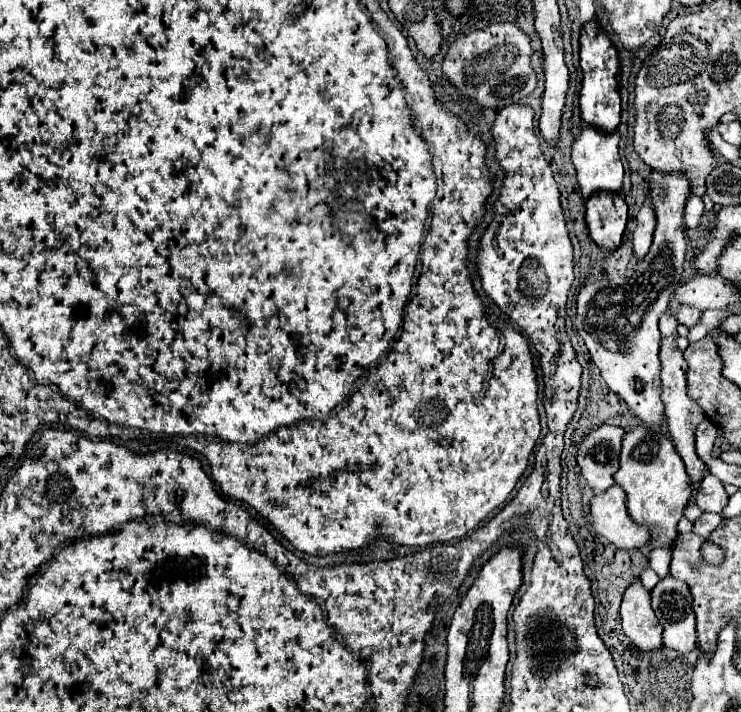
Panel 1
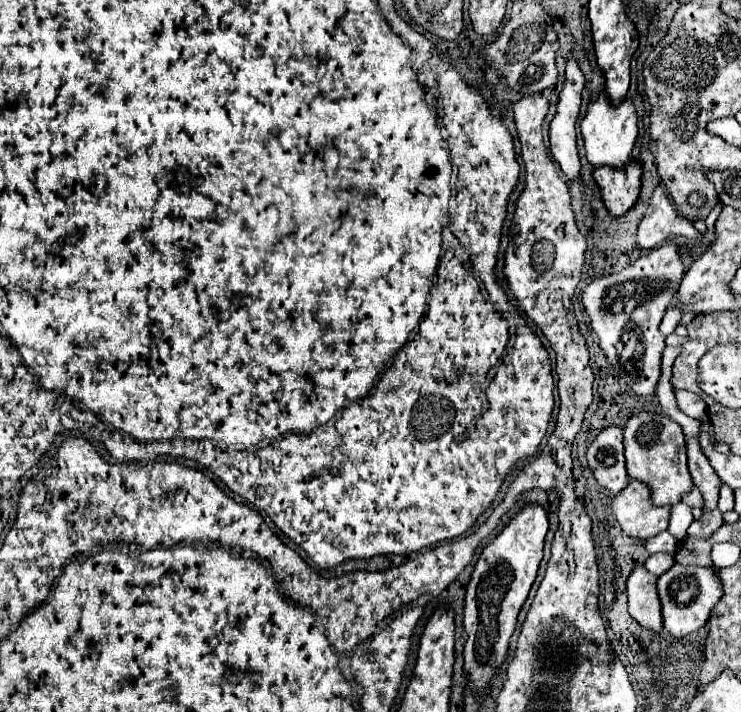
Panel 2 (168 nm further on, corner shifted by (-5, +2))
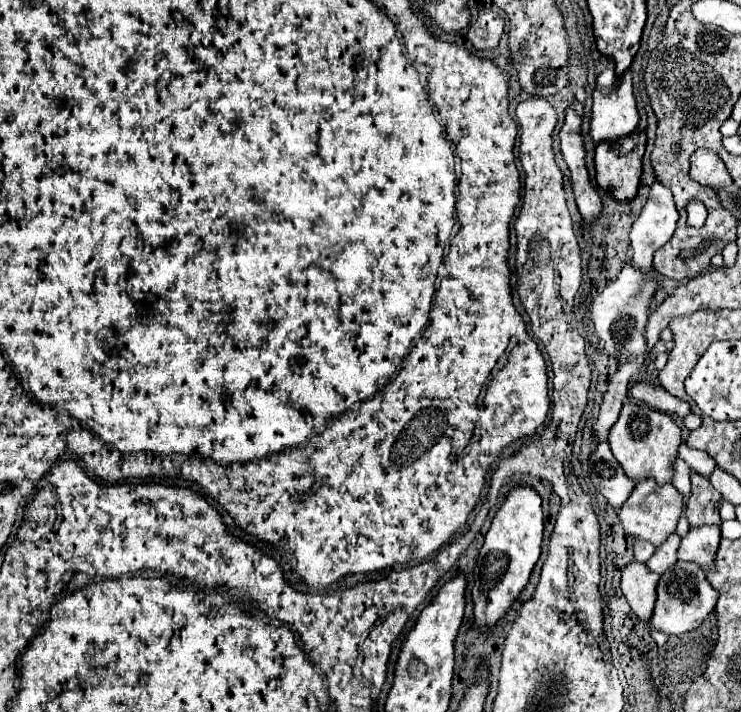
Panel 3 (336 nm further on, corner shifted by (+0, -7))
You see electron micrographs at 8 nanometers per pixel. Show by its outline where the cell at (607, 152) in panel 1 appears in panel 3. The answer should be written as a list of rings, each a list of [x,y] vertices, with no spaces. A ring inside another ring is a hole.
[[[609,59],[607,67],[597,77],[597,87],[593,93],[593,119],[591,119],[591,137],[595,143],[599,141],[617,141],[617,137],[625,137],[635,131],[639,123],[639,111],[637,101],[633,95],[633,77],[631,69],[617,75],[615,63]]]

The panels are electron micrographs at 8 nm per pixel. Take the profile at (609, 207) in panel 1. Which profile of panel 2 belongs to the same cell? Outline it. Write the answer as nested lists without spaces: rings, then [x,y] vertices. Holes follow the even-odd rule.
[[[628,164],[622,168],[622,172],[610,172],[610,168],[598,168],[598,172],[594,172],[602,202],[614,218],[624,216],[636,204],[640,192],[640,174],[640,164]]]

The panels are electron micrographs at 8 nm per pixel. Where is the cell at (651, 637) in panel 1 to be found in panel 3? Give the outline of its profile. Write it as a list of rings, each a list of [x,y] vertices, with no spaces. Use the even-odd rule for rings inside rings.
[[[631,561],[621,573],[621,591],[635,611],[635,615],[643,621],[649,621],[655,605],[655,585],[659,575],[649,571],[645,563]]]

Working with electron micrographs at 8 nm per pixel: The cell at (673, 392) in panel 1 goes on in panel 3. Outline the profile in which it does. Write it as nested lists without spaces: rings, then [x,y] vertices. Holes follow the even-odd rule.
[[[691,473],[691,497],[685,505],[685,517],[691,527],[721,525],[719,507],[721,495],[713,489],[713,485],[709,485],[709,479],[699,473]]]

